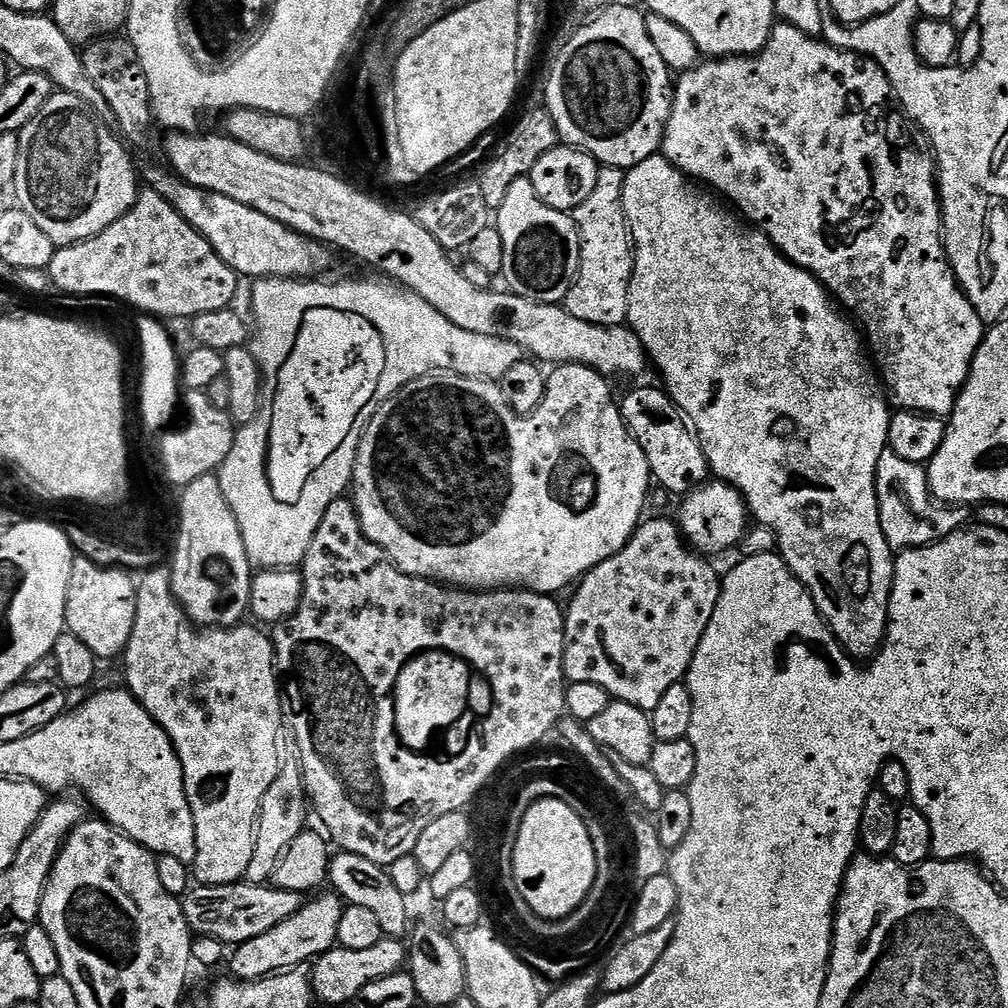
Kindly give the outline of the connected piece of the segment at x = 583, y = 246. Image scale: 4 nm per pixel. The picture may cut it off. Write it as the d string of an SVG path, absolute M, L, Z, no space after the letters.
M601 167L590 198L575 210L574 219L580 235L580 269L576 283L562 301L562 307L574 318L603 328L621 327L628 319L634 249L624 213L624 173L623 168Z

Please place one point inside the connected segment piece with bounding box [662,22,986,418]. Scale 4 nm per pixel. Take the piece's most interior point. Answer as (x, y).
(808, 142)

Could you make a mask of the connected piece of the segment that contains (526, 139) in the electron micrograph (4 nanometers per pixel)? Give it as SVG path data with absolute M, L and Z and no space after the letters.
M547 107L532 108L524 112L516 120L516 125L504 136L496 157L484 168L484 173L478 176L481 186L482 198L485 199L488 209L495 210L502 206L506 198L506 190L514 186L514 182L531 177L534 170L534 162L542 158L550 150L554 150L560 143L561 138L554 126L554 118L548 112Z

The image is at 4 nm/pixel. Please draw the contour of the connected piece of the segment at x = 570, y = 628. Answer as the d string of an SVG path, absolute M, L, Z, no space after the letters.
M645 519L636 532L628 539L628 545L618 554L611 556L598 567L591 568L589 572L575 585L576 593L572 601L566 604L564 618L564 678L568 682L594 682L594 686L602 686L612 700L621 700L630 706L638 706L643 712L651 713L654 706L662 699L662 694L670 690L670 686L681 683L688 675L688 667L692 664L694 654L710 626L710 618L714 618L714 610L718 606L720 597L721 573L712 569L712 564L701 553L693 550L684 534L680 530L679 523L672 520L648 520Z

